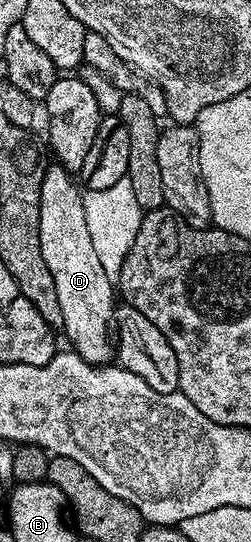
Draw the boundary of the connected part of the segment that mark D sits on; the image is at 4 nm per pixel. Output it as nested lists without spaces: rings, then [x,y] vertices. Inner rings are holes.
[[[54,162],[44,174],[44,186],[40,188],[40,251],[44,253],[44,262],[52,270],[56,281],[56,295],[60,297],[60,314],[62,315],[61,331],[70,339],[69,347],[84,358],[89,364],[106,366],[112,360],[112,340],[106,337],[106,331],[112,328],[115,319],[116,284],[104,274],[100,266],[100,257],[96,255],[96,246],[92,246],[92,234],[88,234],[88,218],[84,218],[84,192],[75,177],[61,164]]]

